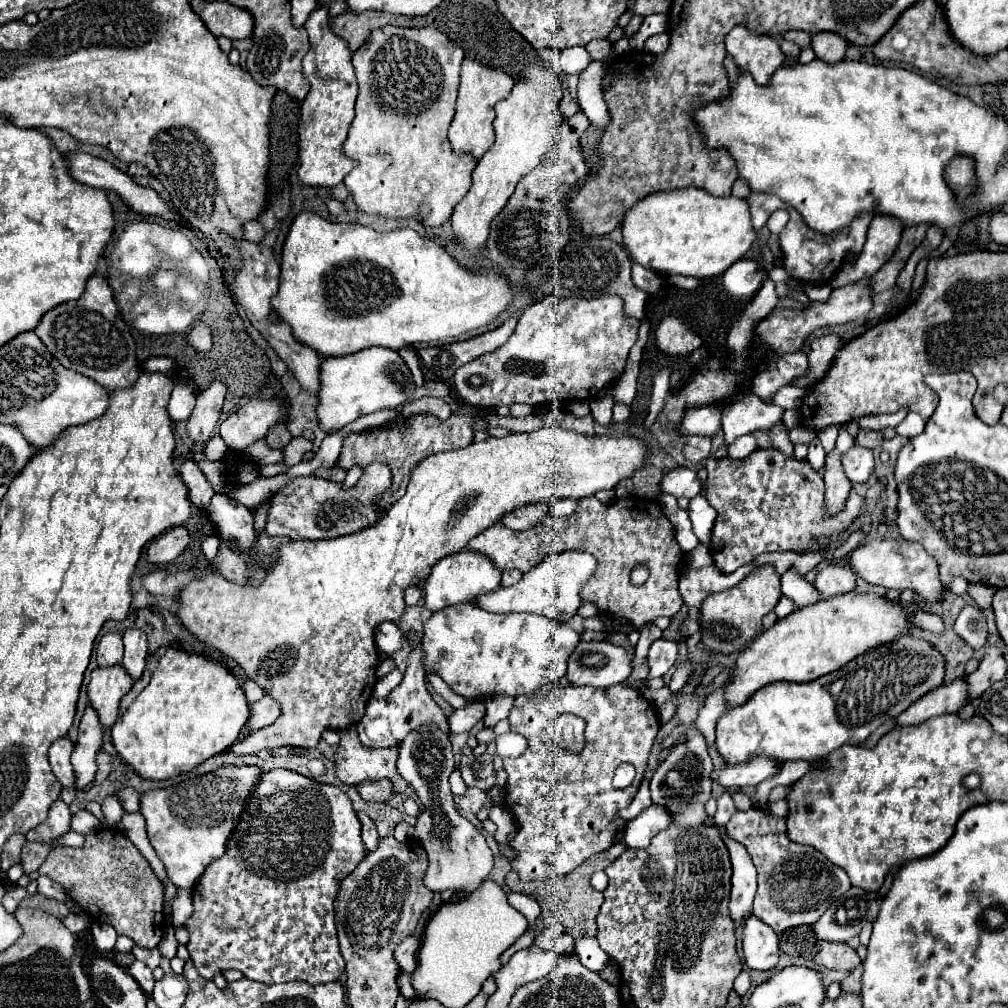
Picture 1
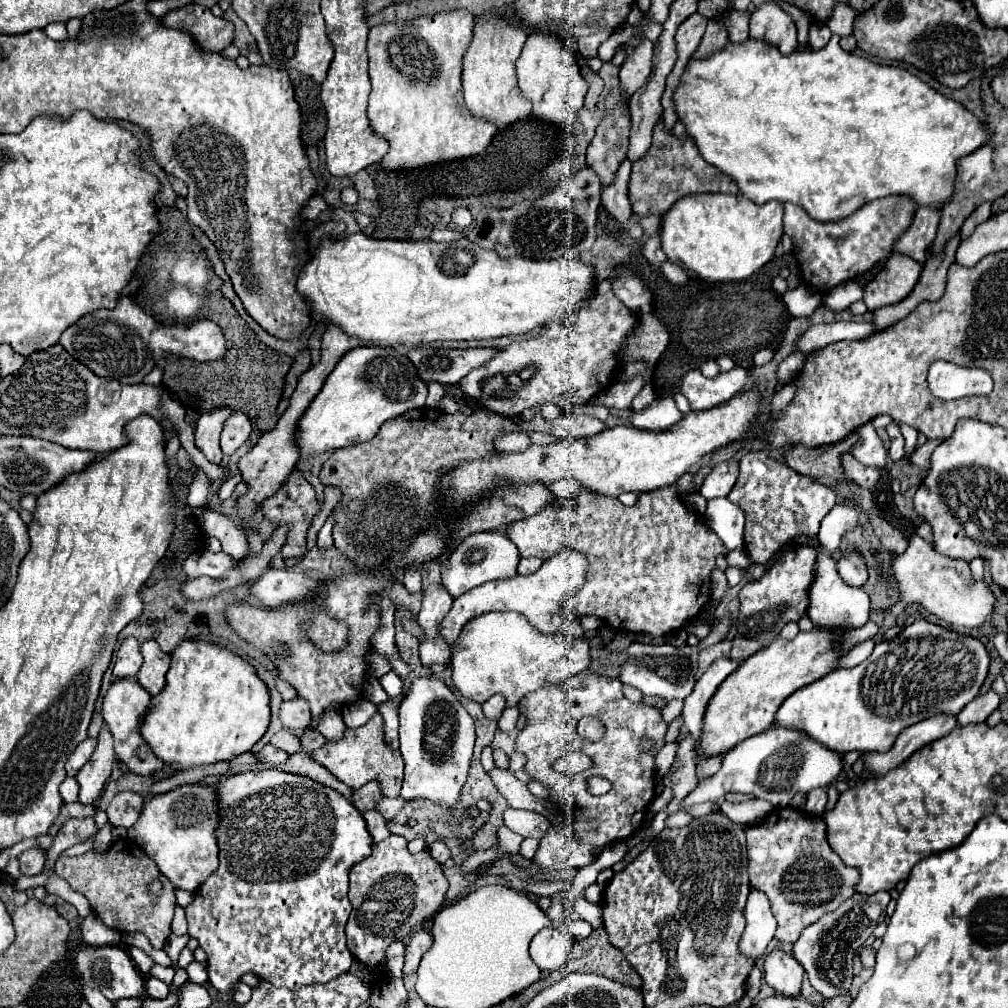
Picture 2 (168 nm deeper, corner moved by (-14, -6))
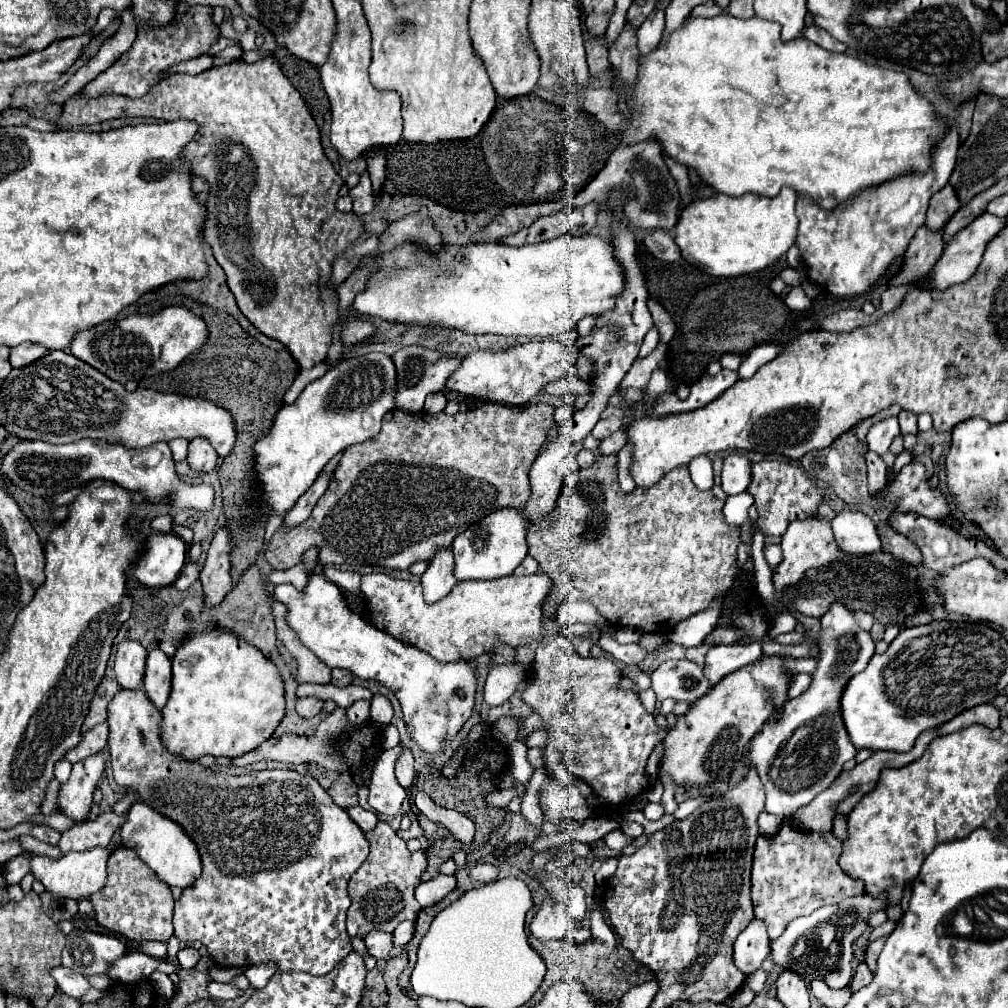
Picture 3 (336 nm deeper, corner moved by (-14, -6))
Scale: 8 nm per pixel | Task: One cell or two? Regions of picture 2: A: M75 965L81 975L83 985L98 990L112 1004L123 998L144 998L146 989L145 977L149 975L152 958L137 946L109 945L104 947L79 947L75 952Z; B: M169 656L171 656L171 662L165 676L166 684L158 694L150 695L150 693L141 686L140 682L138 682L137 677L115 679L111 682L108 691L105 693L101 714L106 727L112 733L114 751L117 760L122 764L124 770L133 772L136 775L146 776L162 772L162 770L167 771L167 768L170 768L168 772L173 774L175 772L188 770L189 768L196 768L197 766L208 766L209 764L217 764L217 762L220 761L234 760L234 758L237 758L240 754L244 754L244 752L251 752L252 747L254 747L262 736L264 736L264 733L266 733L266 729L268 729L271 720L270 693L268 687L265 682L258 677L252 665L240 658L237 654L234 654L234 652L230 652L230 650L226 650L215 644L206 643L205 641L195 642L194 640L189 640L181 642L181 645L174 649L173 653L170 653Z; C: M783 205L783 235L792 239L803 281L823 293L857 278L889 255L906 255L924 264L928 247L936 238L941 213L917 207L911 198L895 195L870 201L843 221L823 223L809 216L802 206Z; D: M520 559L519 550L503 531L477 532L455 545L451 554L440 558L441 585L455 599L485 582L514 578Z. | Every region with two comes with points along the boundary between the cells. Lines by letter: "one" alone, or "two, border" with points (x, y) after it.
A: two, border (126, 947), (129, 957), (145, 976)
B: two, border (151, 695), (148, 708), (139, 725), (139, 734), (161, 761), (164, 769)
C: two, border (917, 207), (910, 220), (910, 225), (893, 242), (891, 254)
D: one

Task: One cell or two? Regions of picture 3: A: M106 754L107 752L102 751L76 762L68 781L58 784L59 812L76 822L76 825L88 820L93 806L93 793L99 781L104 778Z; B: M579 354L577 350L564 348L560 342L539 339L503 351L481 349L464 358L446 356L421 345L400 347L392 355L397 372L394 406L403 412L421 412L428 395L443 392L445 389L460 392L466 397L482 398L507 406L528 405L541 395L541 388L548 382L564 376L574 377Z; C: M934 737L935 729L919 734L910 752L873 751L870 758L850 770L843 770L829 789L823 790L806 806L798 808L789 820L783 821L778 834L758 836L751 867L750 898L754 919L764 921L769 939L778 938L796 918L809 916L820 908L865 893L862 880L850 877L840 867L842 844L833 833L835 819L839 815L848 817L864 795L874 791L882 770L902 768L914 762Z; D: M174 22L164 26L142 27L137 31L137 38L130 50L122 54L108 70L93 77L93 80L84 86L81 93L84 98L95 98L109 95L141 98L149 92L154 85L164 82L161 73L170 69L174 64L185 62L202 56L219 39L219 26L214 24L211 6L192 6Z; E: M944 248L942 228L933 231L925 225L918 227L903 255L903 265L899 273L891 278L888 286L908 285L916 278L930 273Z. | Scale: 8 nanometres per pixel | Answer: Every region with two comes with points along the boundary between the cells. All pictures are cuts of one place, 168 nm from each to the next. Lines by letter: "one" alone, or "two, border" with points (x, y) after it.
A: one
B: two, border (463, 358), (445, 380), (445, 388)
C: two, border (788, 820), (799, 830), (813, 832), (825, 832), (828, 830), (832, 832)
D: one
E: one

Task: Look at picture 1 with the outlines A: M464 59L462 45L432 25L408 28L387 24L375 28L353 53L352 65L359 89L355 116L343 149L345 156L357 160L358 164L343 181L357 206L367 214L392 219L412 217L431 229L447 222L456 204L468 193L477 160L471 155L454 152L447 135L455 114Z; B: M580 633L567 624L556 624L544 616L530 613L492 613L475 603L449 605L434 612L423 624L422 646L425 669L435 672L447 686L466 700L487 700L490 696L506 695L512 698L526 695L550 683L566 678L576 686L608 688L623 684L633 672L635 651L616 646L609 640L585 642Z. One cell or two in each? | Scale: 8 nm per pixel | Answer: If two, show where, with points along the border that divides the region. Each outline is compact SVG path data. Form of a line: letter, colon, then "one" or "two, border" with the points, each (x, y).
A: one
B: two, border (580, 639), (567, 660), (565, 677)

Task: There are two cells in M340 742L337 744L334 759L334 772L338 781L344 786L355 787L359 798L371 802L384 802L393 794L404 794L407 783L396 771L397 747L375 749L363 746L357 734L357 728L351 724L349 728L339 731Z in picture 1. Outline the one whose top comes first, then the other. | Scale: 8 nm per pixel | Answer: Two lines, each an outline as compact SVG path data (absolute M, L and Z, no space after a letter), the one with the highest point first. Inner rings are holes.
M351 724L349 728L339 731L340 742L337 744L334 759L334 772L338 781L344 786L355 787L364 781L387 779L392 783L394 794L404 794L408 788L407 783L396 771L397 747L375 749L363 746L357 734L357 728Z
M387 779L364 781L355 786L359 798L371 802L384 802L393 796L392 783Z

